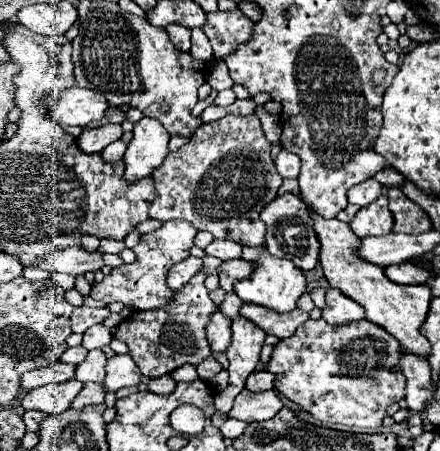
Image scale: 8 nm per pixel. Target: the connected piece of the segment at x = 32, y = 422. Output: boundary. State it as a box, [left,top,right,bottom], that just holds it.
[23,411,47,431]

